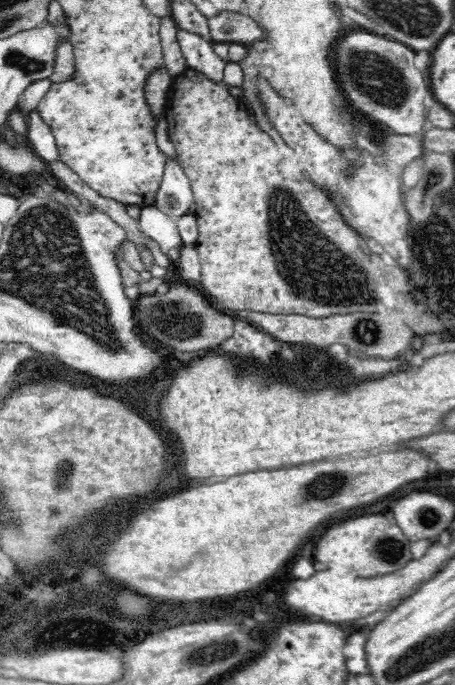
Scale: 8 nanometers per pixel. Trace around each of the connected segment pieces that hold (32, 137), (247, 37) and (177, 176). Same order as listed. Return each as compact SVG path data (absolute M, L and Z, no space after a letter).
M34 110L25 113L28 118L27 139L34 153L47 164L61 162L58 145L51 128L43 123L41 116Z
M218 11L214 16L207 17L211 39L214 42L239 42L251 44L258 40L268 40L267 31L257 20L240 11Z
M166 156L164 174L156 191L153 207L171 217L179 217L188 213L193 204L192 191L189 180L182 171L177 159Z

